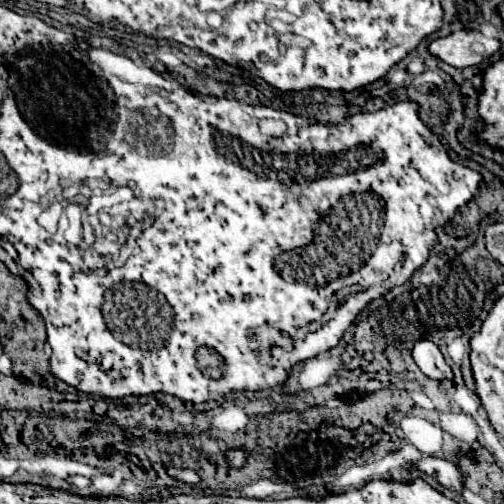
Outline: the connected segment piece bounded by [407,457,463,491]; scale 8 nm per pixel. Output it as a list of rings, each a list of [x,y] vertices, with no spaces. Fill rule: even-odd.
[[[421,457],[407,467],[409,471],[417,469],[429,477],[433,477],[441,487],[453,489],[453,491],[463,491],[463,471],[459,469],[457,463],[439,459],[439,457]]]

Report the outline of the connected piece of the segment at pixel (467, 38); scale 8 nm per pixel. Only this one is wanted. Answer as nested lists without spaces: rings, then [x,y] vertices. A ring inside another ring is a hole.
[[[471,29],[471,31],[457,31],[443,39],[435,39],[429,45],[429,51],[437,55],[441,61],[453,65],[453,67],[473,67],[481,65],[485,59],[495,55],[501,49],[499,39],[485,37],[483,33]]]

